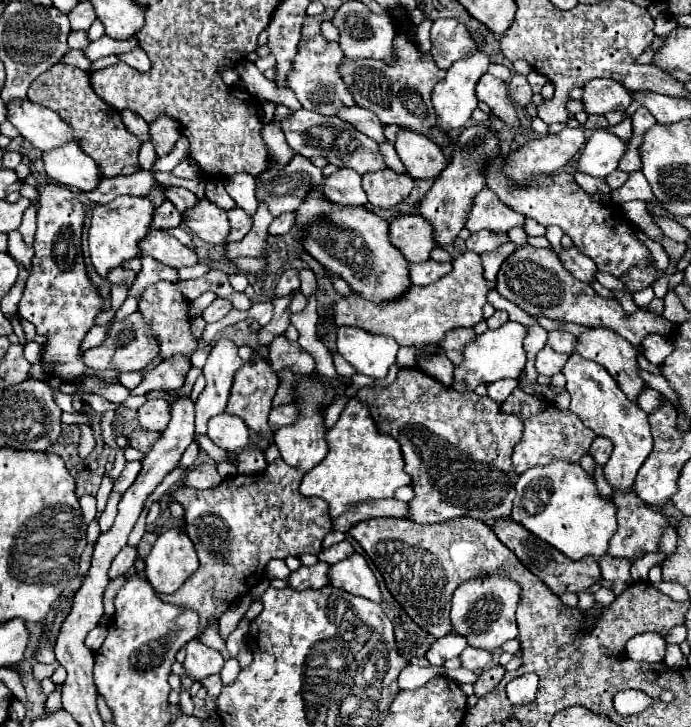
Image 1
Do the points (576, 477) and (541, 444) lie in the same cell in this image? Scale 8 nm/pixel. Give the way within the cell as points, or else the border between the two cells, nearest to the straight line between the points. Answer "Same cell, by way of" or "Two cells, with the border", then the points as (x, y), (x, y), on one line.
Two cells, with the border (519, 476), (536, 465), (547, 465), (553, 460), (580, 462)

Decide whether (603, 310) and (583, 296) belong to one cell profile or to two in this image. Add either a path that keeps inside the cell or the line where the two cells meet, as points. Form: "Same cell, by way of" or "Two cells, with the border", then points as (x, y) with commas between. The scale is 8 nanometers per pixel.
Same cell, by way of (590, 307)

